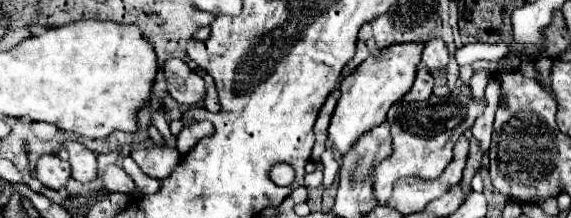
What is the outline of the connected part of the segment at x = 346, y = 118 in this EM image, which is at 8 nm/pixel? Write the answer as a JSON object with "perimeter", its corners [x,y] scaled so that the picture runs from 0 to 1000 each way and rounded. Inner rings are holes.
{"perimeter":[[[743,193],[690,202],[683,220],[673,220],[662,257],[641,266],[613,349],[606,349],[595,376],[599,440],[588,477],[588,505],[578,560],[578,615],[574,615],[574,642],[585,688],[592,688],[595,706],[606,706],[630,615],[637,615],[641,596],[676,550],[676,514],[683,505],[683,486],[697,468],[722,404],[729,312],[736,294],[739,220],[743,220]]]}

